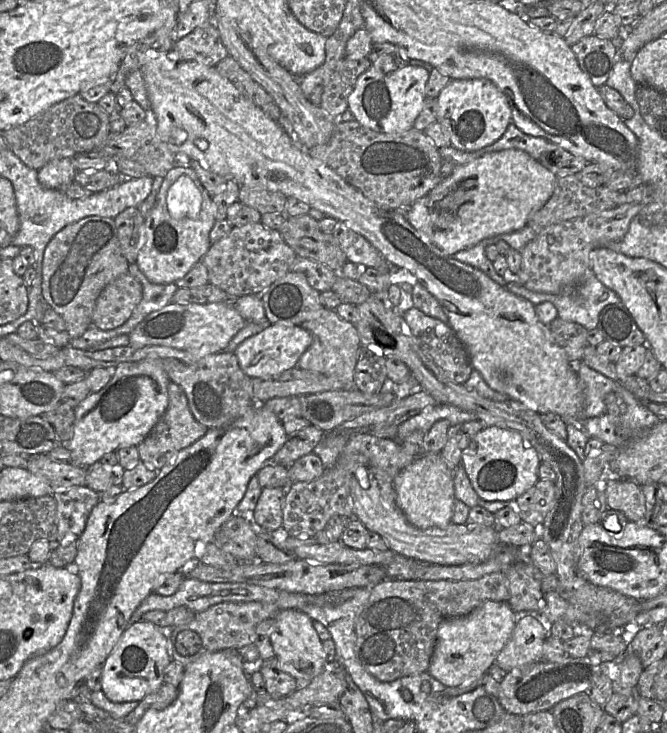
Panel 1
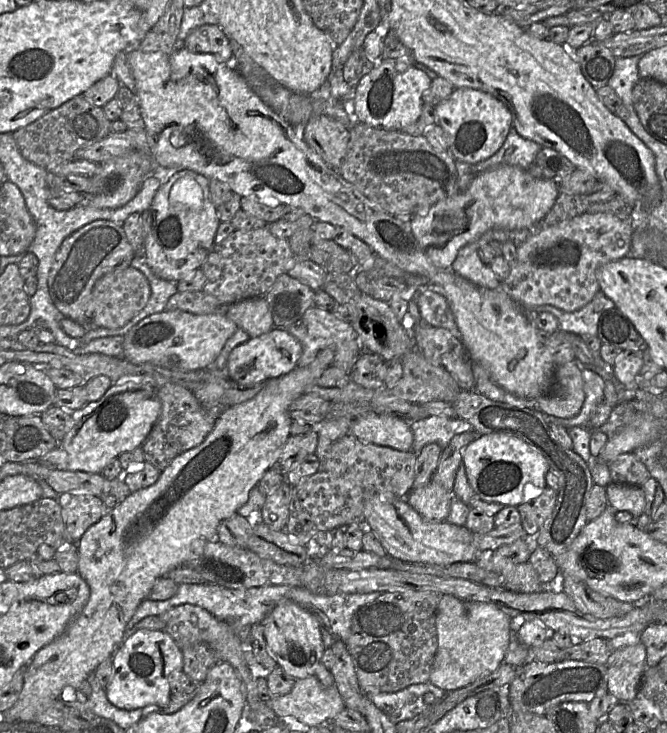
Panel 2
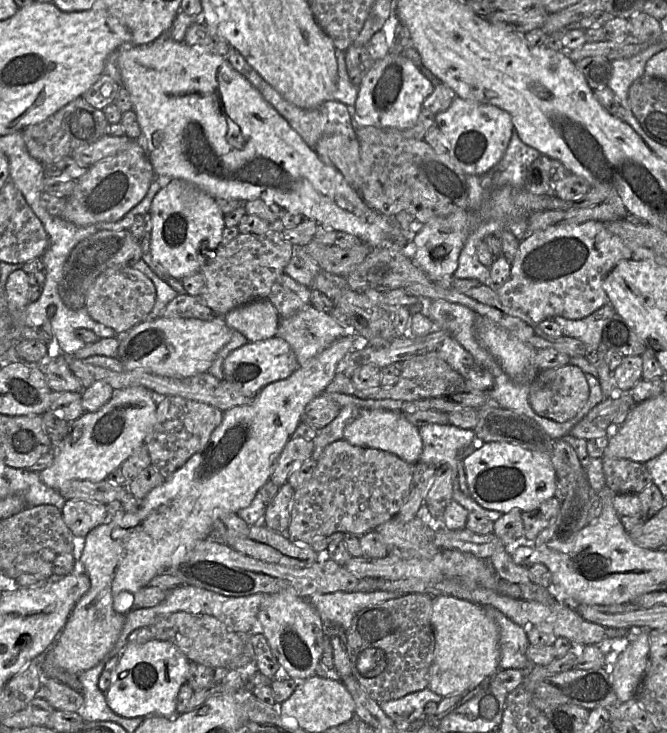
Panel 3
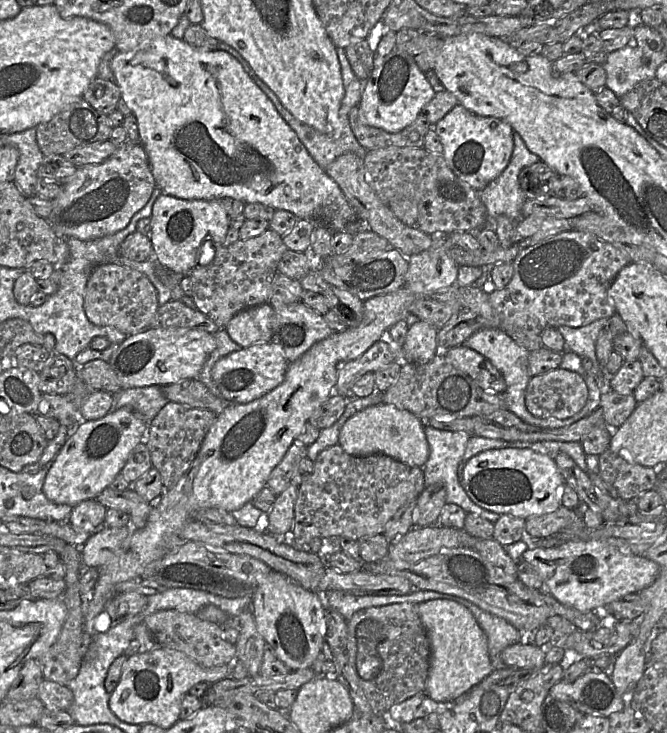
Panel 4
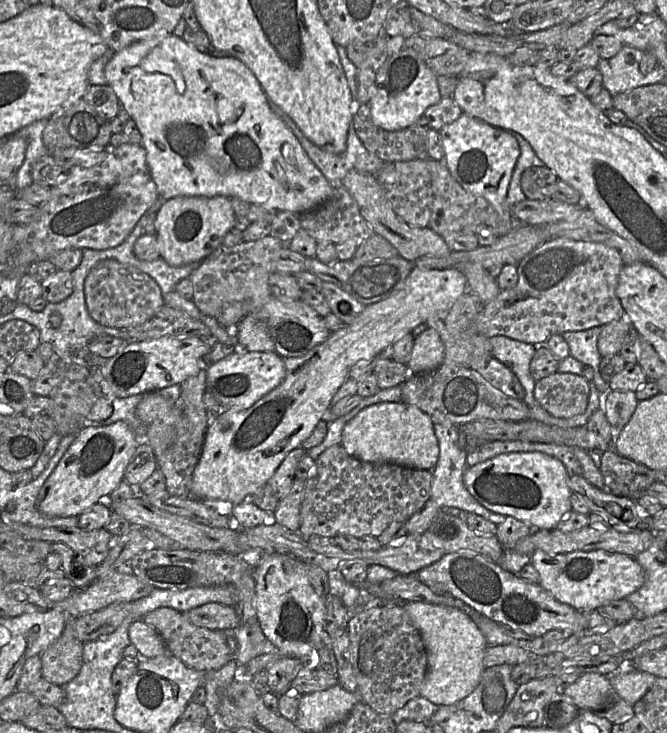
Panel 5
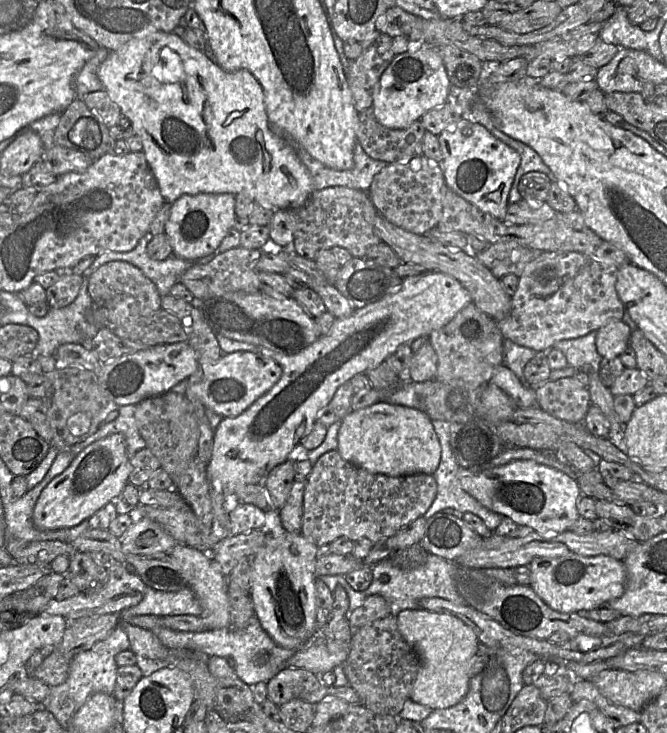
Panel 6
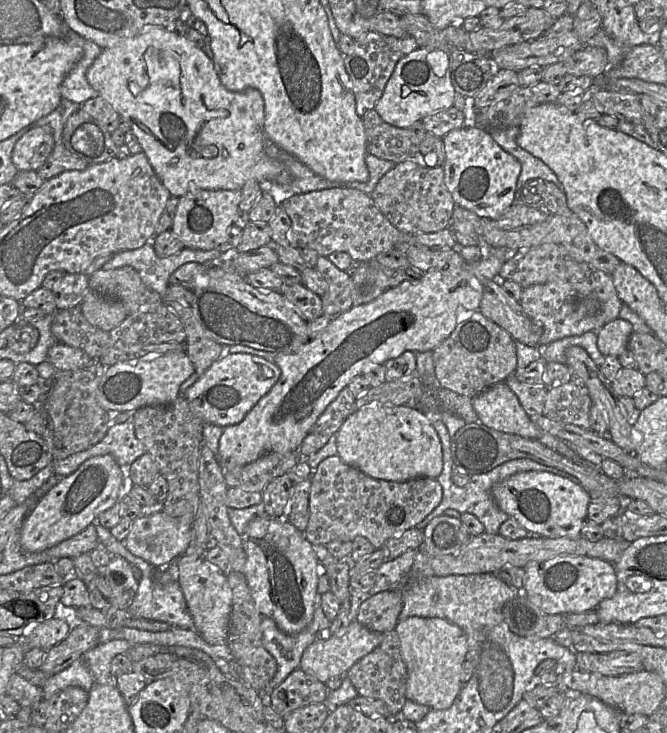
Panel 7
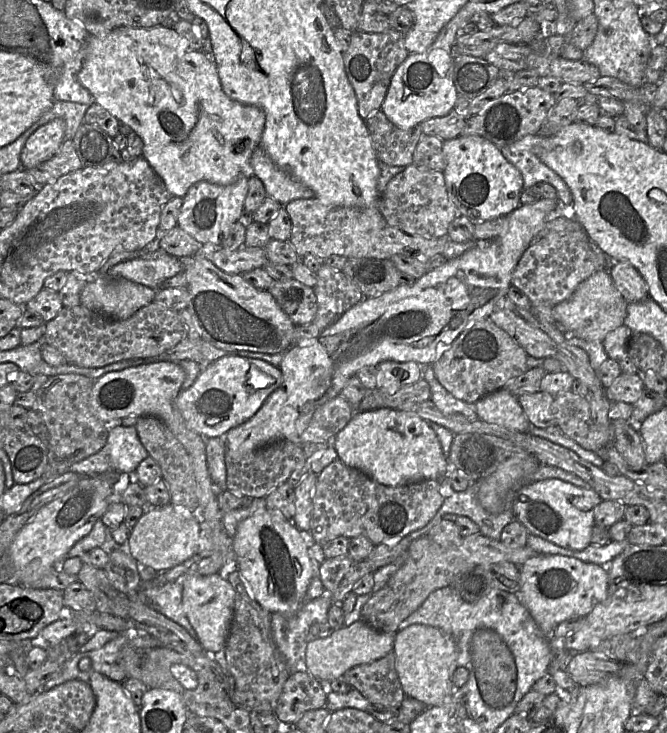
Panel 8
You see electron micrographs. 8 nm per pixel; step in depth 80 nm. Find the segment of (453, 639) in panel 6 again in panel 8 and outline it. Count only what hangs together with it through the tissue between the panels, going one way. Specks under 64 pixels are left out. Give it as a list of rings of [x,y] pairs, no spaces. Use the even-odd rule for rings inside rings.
[[[413,624],[394,634],[395,667],[406,696],[422,702],[426,707],[445,703],[454,691],[452,682],[458,652],[453,639],[438,628]]]

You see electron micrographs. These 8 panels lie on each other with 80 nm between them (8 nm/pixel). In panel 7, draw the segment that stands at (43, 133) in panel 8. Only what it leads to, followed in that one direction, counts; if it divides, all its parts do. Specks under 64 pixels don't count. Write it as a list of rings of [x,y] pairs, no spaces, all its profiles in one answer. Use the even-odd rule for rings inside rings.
[[[49,127],[33,128],[15,143],[12,162],[18,171],[36,171],[45,163],[54,146],[53,134]]]

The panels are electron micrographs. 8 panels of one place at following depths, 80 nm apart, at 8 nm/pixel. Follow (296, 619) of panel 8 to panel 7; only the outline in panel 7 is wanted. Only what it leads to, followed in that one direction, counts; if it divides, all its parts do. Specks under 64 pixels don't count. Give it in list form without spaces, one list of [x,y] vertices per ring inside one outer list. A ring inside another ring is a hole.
[[[317,593],[311,622],[296,634],[283,632],[273,619],[263,616],[261,621],[263,645],[277,662],[277,672],[269,685],[269,695],[273,688],[299,668],[304,650],[315,641],[317,632],[329,628],[330,621],[320,605],[320,595]]]

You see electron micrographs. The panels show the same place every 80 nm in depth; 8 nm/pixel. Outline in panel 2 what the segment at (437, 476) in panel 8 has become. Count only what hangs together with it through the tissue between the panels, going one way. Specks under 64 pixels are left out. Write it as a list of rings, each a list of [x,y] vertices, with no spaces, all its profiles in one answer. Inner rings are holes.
[[[368,413],[354,419],[350,434],[365,443],[410,451],[413,432],[410,425],[399,417],[386,413]]]

